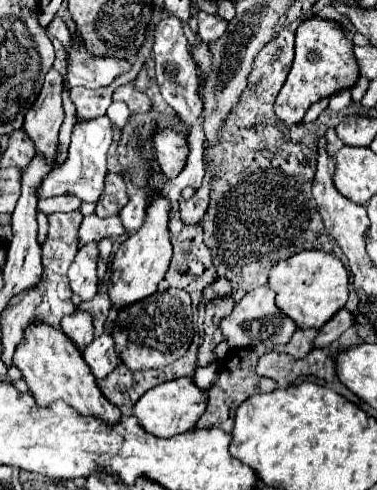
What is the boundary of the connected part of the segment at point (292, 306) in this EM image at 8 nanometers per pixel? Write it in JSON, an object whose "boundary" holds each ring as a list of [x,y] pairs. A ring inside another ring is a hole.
{"boundary":[[[301,251],[277,267],[269,275],[269,287],[277,293],[277,307],[289,315],[301,329],[319,329],[325,325],[347,301],[349,275],[339,257],[327,251]]]}

